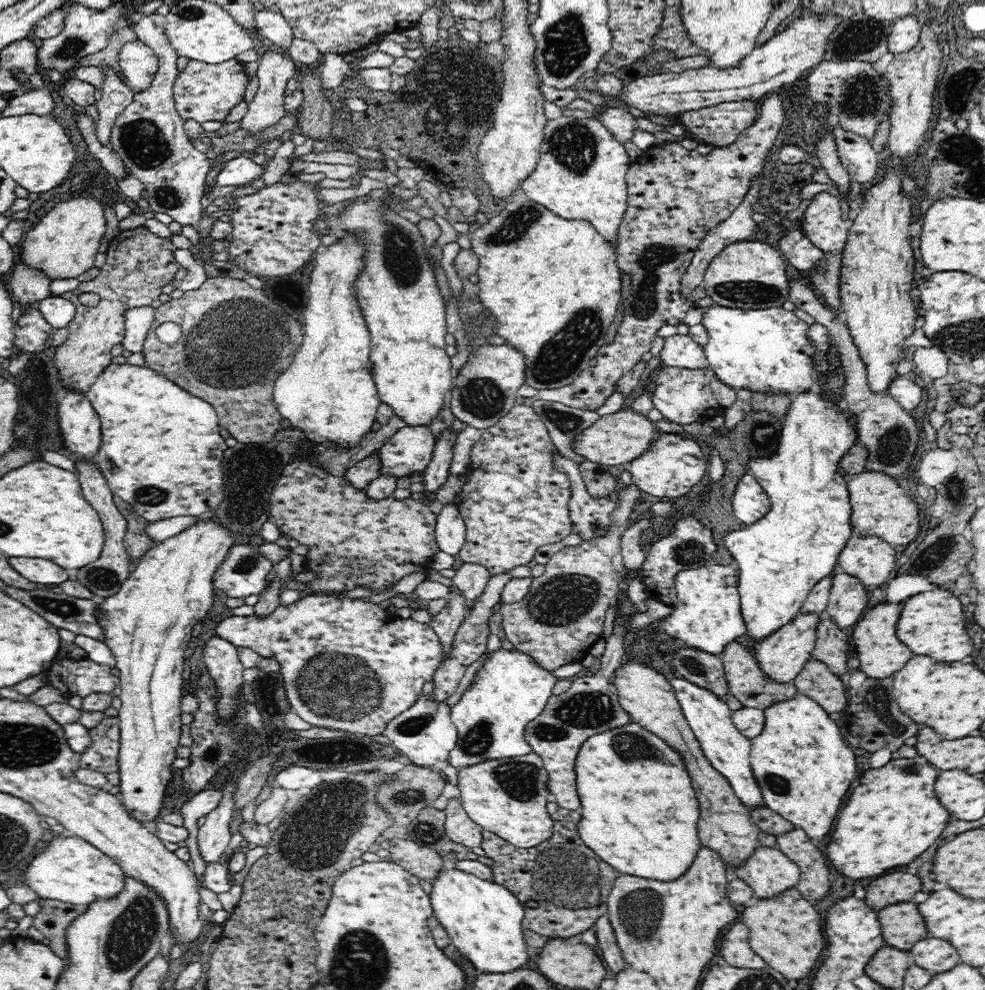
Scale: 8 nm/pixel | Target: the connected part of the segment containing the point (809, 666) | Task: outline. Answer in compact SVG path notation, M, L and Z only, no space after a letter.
M808 659L792 682L798 694L816 700L828 714L844 710L847 703L844 683L824 661Z

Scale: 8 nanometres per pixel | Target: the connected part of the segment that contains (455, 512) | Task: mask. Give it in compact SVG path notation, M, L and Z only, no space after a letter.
M457 500L444 505L437 516L437 526L435 527L436 543L440 550L453 556L459 554L465 543L466 532Z

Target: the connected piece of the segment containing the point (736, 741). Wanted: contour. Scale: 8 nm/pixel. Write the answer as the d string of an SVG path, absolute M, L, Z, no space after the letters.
M676 675L670 680L675 696L680 701L682 712L688 721L696 739L716 771L722 773L730 786L734 789L738 799L752 810L754 807L764 805L763 796L754 778L750 762L751 739L746 738L733 723L731 707L727 699L719 698L710 689L702 688L698 684L690 683L684 677Z

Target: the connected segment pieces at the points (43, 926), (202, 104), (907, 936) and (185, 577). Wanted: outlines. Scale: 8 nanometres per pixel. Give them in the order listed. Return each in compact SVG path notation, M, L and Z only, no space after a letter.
M41 900L42 910L33 916L32 926L50 939L50 948L67 960L66 928L80 914L88 910L86 905L69 904L60 900Z
M236 59L220 64L208 64L199 60L189 60L183 72L178 74L173 88L173 99L182 119L196 122L222 121L225 116L243 100L248 84L248 74L244 64Z
M892 904L878 912L882 926L882 938L886 944L898 950L910 950L918 940L926 938L926 924L916 904Z
M211 514L190 526L182 534L158 542L148 548L134 566L130 576L120 590L100 600L97 606L97 621L103 628L105 643L110 647L116 666L120 671L121 706L119 718L118 773L123 807L132 818L145 826L152 827L160 818L164 806L164 794L168 784L174 780L172 767L176 760L176 748L180 746L182 728L180 700L182 700L182 672L187 654L190 652L190 633L208 614L214 600L213 576L219 564L226 558L236 536L216 523Z

